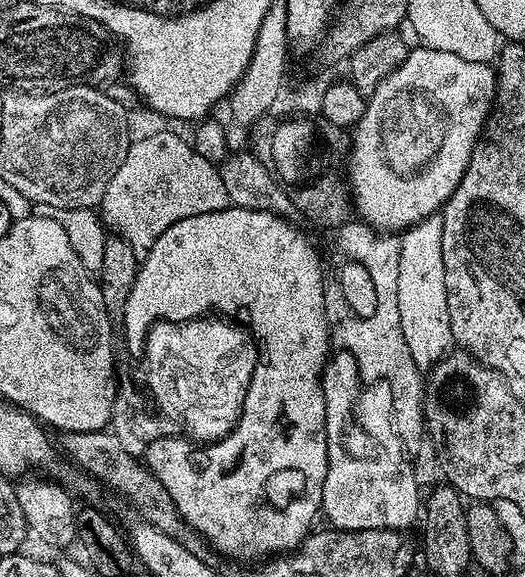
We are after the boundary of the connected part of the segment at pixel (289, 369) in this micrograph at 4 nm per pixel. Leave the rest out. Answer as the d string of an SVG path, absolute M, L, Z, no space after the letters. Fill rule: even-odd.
M230 206L223 210L204 212L203 215L177 220L155 240L152 248L147 250L141 259L135 282L132 284L131 291L128 292L127 303L124 304L120 317L120 324L122 324L120 334L125 340L124 349L126 348L134 360L140 359L143 351L145 351L146 334L155 322L159 320L189 322L192 318L203 317L204 312L209 311L206 310L209 306L214 309L211 311L230 320L237 319L239 323L245 324L249 333L256 339L258 363L254 366L252 378L242 401L242 412L239 414L238 423L235 424L233 430L224 435L219 442L209 444L199 444L185 436L177 436L178 438L165 436L148 443L144 455L146 465L154 473L156 480L160 480L160 484L164 484L164 488L168 490L168 496L172 496L172 500L186 525L198 533L198 537L205 541L211 551L219 550L224 557L234 558L230 560L262 560L267 556L285 554L296 549L305 540L306 535L311 533L312 527L315 525L315 523L313 524L314 517L319 517L320 514L322 485L328 468L322 370L326 366L327 358L332 353L332 326L329 321L326 323L326 290L322 287L322 262L318 259L313 244L294 225L293 221L281 218L279 214L264 212L263 210L245 210L239 206Z

